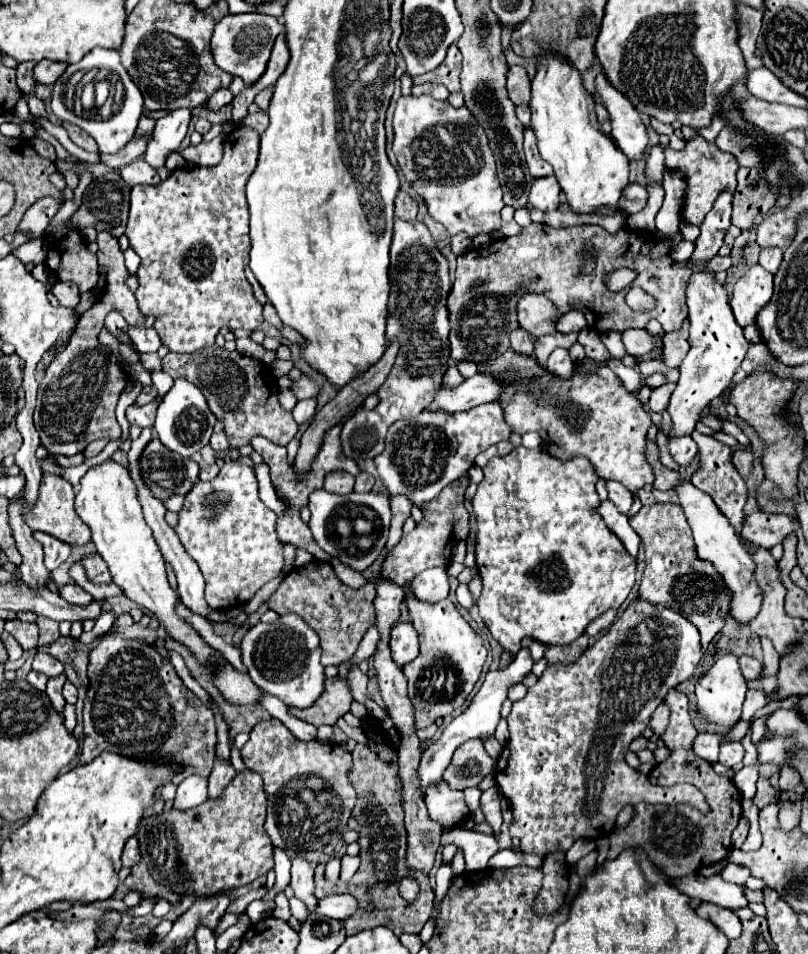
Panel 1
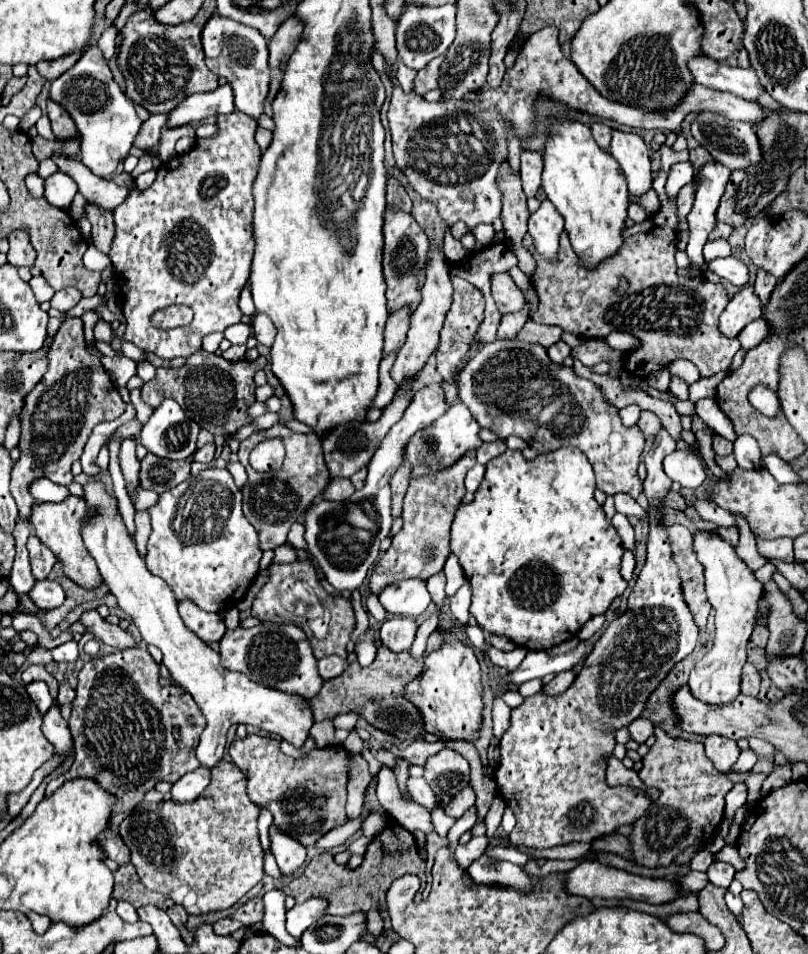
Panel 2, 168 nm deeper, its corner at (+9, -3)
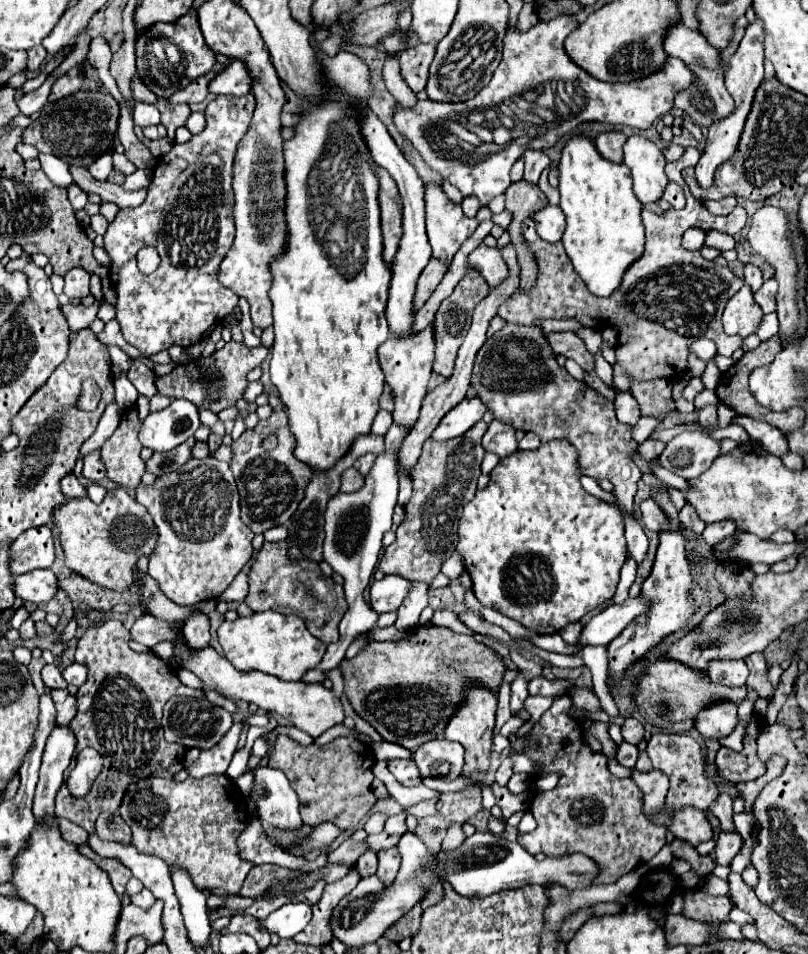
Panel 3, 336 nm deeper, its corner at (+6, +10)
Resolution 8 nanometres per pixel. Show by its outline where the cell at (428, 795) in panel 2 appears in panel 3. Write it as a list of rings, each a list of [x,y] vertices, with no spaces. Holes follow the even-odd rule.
[[[411,758],[409,760],[391,760],[389,762],[389,772],[403,786],[417,786],[417,784],[421,784],[419,770],[417,770],[417,766],[415,766],[415,762]]]

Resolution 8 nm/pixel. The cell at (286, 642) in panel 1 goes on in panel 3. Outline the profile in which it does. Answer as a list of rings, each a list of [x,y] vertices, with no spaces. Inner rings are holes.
[[[261,612],[261,614],[251,614],[247,618],[237,618],[235,622],[225,620],[219,630],[219,644],[225,652],[225,658],[239,670],[239,672],[251,672],[259,670],[263,674],[277,676],[279,680],[301,680],[301,676],[315,668],[327,646],[317,640],[307,628],[305,622],[291,614],[279,614],[279,612]]]

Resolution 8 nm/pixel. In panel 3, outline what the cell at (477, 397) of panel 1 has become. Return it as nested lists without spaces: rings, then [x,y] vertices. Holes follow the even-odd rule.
[[[391,424],[387,436],[385,436],[385,454],[377,456],[375,466],[371,468],[369,476],[365,478],[365,486],[355,492],[355,494],[339,494],[335,498],[331,498],[327,512],[325,512],[325,544],[323,544],[323,552],[325,552],[325,560],[331,564],[331,568],[335,572],[339,572],[345,578],[345,598],[349,604],[347,614],[343,616],[341,624],[339,624],[339,632],[341,638],[339,642],[327,646],[327,652],[321,660],[321,664],[313,670],[309,670],[301,682],[323,682],[325,680],[325,672],[331,668],[337,668],[339,662],[345,656],[345,650],[349,648],[349,644],[361,634],[372,630],[379,620],[377,612],[371,612],[368,603],[363,600],[363,590],[369,584],[371,574],[375,572],[377,566],[377,558],[381,552],[381,538],[383,534],[391,528],[391,514],[393,508],[397,504],[397,462],[395,462],[395,454],[401,448],[401,442],[405,440],[405,434],[409,430],[407,428],[399,428],[397,424]]]

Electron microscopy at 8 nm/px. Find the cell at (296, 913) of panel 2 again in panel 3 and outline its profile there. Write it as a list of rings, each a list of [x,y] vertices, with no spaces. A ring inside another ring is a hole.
[[[289,902],[275,910],[275,914],[267,916],[259,922],[259,928],[277,934],[279,938],[293,938],[297,932],[301,932],[307,922],[311,920],[311,906],[305,902]]]

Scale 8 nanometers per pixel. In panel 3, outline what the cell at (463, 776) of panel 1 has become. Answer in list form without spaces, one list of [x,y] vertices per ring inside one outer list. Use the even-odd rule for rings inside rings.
[[[431,740],[431,744],[423,744],[423,748],[417,748],[413,760],[423,776],[455,778],[463,768],[463,746],[449,740]]]

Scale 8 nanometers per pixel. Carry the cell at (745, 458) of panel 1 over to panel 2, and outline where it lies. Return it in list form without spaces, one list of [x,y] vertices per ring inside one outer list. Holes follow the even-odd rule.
[[[714,435],[714,453],[718,457],[726,457],[726,455],[732,455],[732,441],[720,437],[720,435]]]

